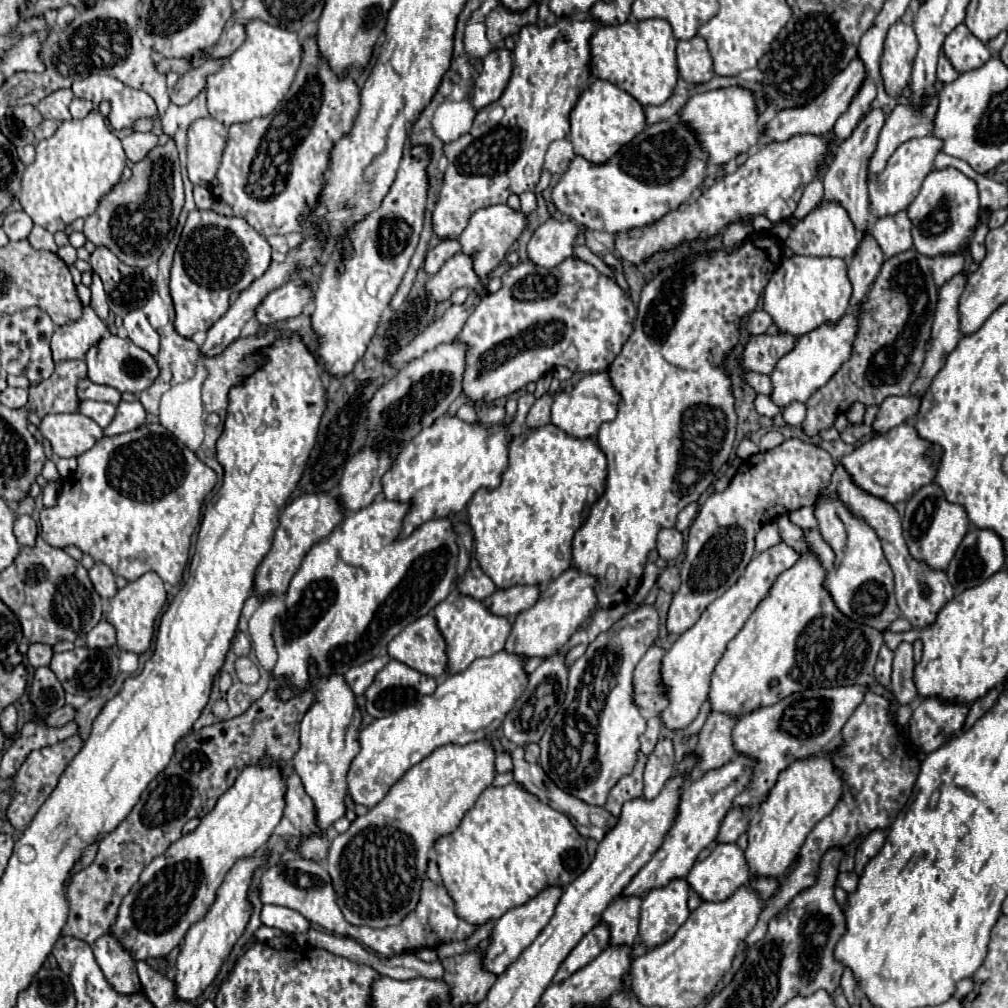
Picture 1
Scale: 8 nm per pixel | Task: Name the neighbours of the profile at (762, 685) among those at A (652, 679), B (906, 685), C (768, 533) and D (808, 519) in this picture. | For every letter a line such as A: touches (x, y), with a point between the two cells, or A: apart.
A: apart
B: touches (894, 693)
C: touches (778, 530)
D: touches (795, 524)

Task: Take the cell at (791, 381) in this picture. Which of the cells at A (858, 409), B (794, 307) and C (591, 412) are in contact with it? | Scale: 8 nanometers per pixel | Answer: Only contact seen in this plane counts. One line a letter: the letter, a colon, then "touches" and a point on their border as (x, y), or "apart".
A: apart
B: touches (824, 323)
C: apart

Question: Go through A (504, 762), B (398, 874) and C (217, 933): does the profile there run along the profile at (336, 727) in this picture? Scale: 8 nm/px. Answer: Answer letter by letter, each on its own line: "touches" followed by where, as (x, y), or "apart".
A: apart
B: touches (327, 853)
C: apart

